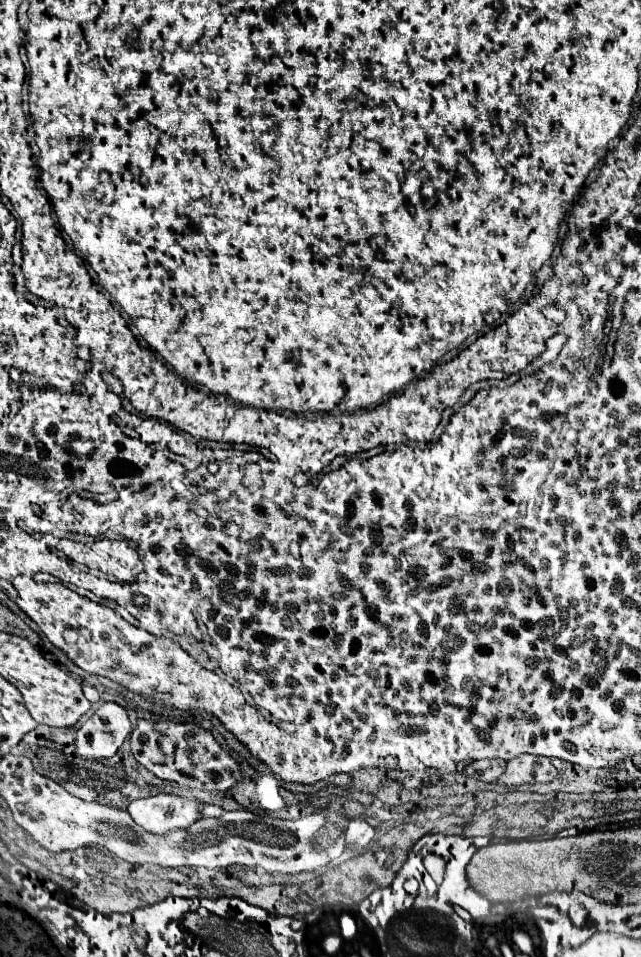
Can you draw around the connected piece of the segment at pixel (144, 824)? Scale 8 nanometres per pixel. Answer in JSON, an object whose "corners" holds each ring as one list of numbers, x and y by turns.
{"corners":[[157,794,151,798,135,800,127,806,129,816,137,826,155,836,165,836,179,828,189,828,199,820,199,808,203,802,183,796]]}

